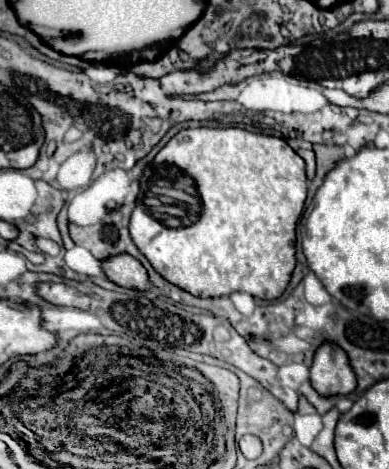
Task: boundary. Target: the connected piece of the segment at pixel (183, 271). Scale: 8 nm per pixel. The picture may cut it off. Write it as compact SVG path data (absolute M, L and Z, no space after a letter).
M187 128L175 134L165 148L155 156L155 160L145 168L143 180L141 180L141 196L137 200L137 206L131 214L129 232L135 242L135 246L141 250L141 254L151 262L151 266L171 284L185 288L185 292L201 298L217 298L217 296L229 296L233 292L247 292L261 300L277 300L283 290L287 288L293 268L295 268L295 230L297 220L300 220L304 212L305 198L307 198L307 176L305 176L305 162L303 158L283 140L275 136L265 136L257 132L249 132L243 128Z

